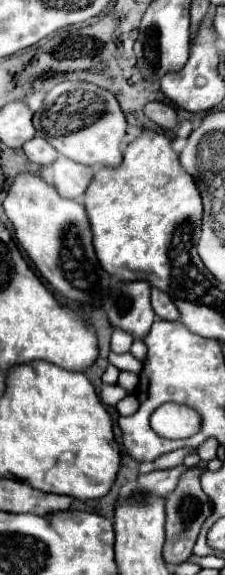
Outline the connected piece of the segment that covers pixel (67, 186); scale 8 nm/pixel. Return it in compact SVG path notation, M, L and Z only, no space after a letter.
M57 151L57 159L53 163L39 165L41 171L33 174L43 177L46 181L51 179L51 185L55 185L63 197L73 197L75 201L81 201L93 179L93 167L79 165L79 163L71 161L69 157L61 155L59 151Z

